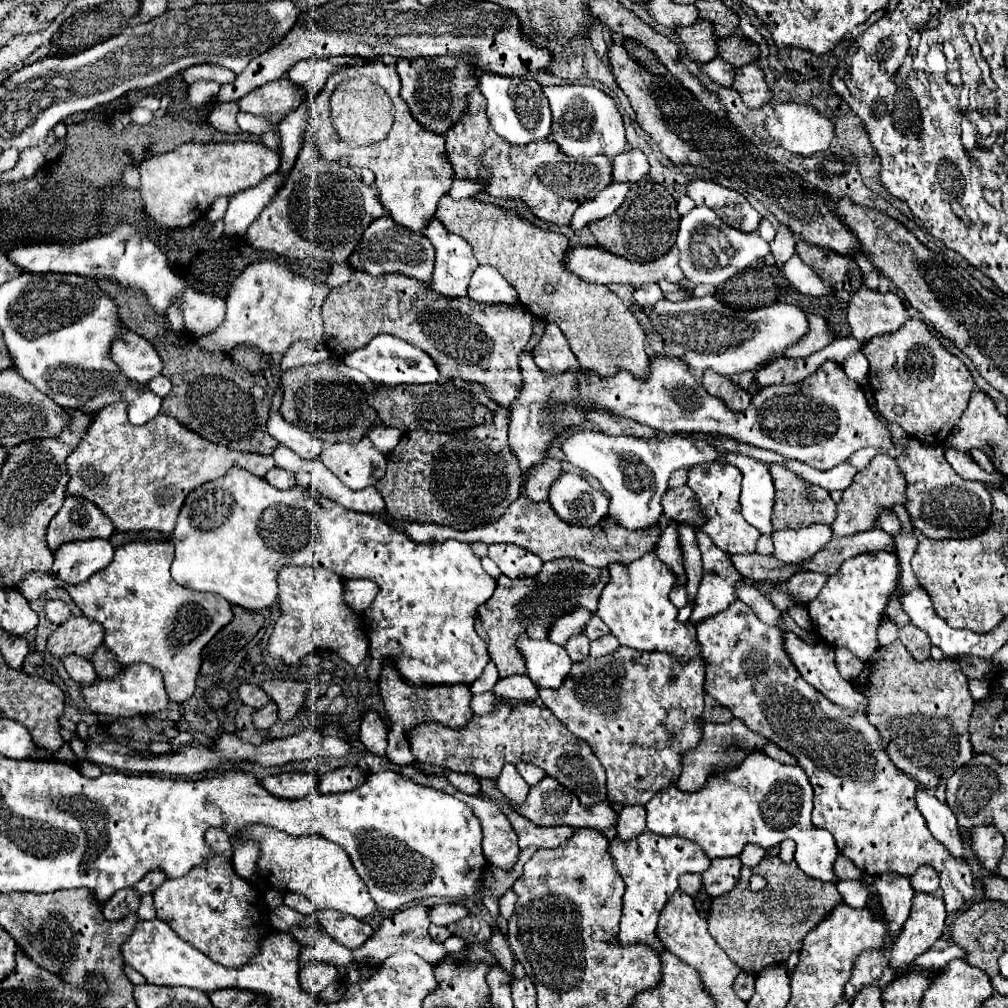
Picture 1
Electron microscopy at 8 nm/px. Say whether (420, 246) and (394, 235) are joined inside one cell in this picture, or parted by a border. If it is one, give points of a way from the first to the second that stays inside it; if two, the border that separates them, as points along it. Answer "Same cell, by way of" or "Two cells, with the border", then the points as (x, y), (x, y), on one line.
Same cell, by way of (407, 241)

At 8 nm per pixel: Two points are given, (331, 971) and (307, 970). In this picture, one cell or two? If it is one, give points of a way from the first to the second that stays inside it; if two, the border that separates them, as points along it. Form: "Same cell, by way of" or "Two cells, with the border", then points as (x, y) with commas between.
Same cell, by way of (319, 969)

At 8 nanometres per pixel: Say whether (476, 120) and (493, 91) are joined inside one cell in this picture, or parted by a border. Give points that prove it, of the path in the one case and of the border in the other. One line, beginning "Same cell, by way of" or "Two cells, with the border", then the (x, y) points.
Two cells, with the border (476, 87), (483, 93), (486, 100), (487, 107), (485, 110), (492, 131), (495, 131), (496, 135), (501, 136), (503, 140), (510, 142)

